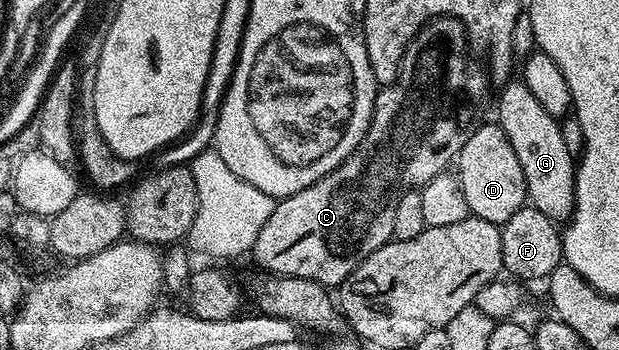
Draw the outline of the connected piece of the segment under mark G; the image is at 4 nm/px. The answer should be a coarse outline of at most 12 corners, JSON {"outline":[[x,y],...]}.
{"outline":[[523,83],[495,120],[519,158],[528,203],[554,222],[575,206],[575,157],[558,117]]}

